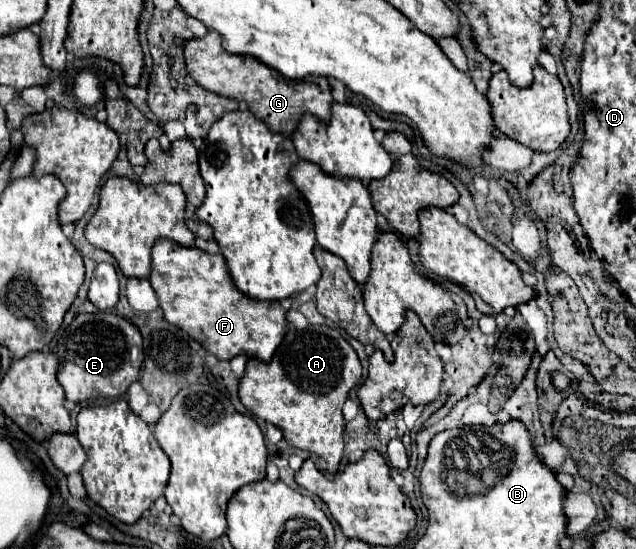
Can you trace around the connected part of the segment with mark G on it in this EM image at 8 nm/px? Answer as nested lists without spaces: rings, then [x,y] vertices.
[[[209,31],[205,37],[185,41],[185,65],[187,75],[197,81],[197,85],[211,93],[219,93],[221,97],[245,101],[249,111],[265,121],[265,125],[269,125],[269,129],[275,133],[293,133],[299,125],[299,119],[307,111],[317,115],[321,121],[331,117],[333,97],[325,79],[291,81],[275,69],[261,65],[261,61],[255,61],[255,57],[243,57],[225,51],[221,47],[221,37],[215,31]]]

